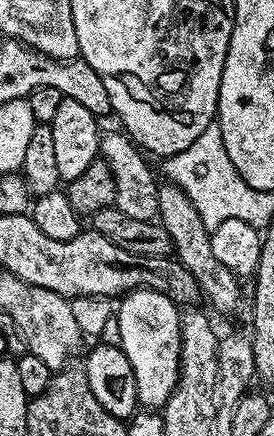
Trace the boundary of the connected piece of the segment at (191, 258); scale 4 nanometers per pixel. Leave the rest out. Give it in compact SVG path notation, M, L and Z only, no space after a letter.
M160 185L158 191L158 221L166 229L166 233L172 242L172 250L175 259L189 271L194 281L200 286L201 296L216 311L232 311L240 303L241 280L222 261L214 257L210 250L210 237L212 232L198 217L198 209L194 209L194 201L182 193L182 189L171 185Z

